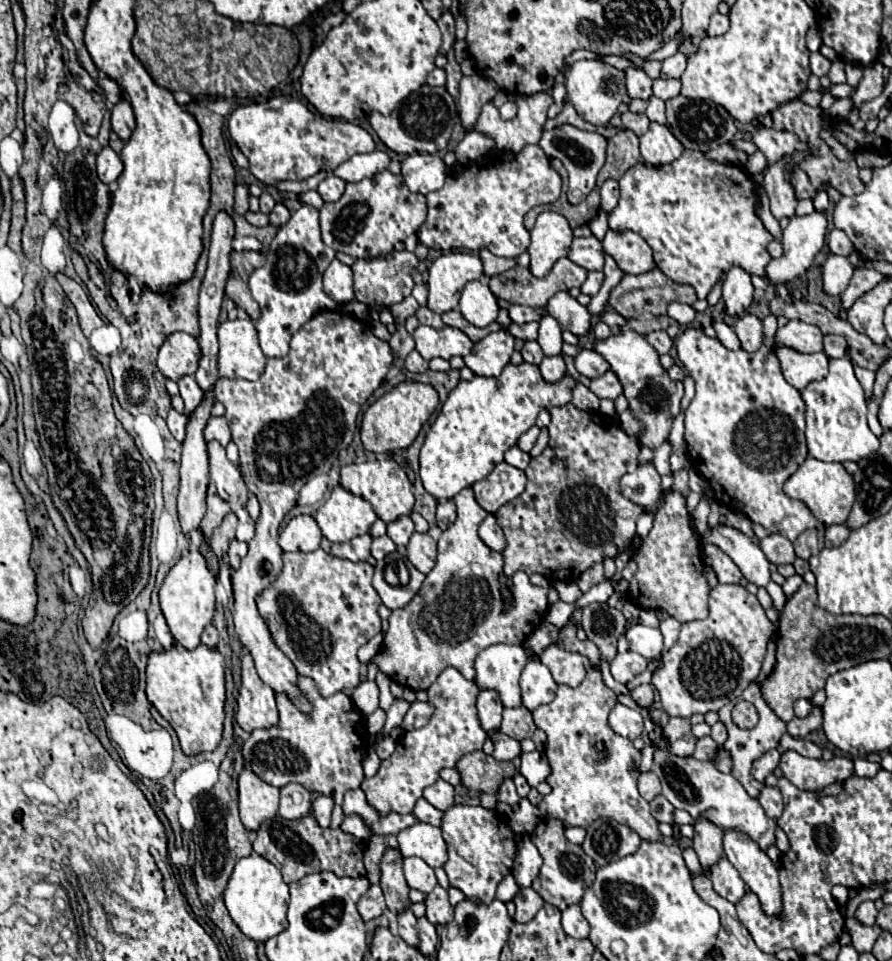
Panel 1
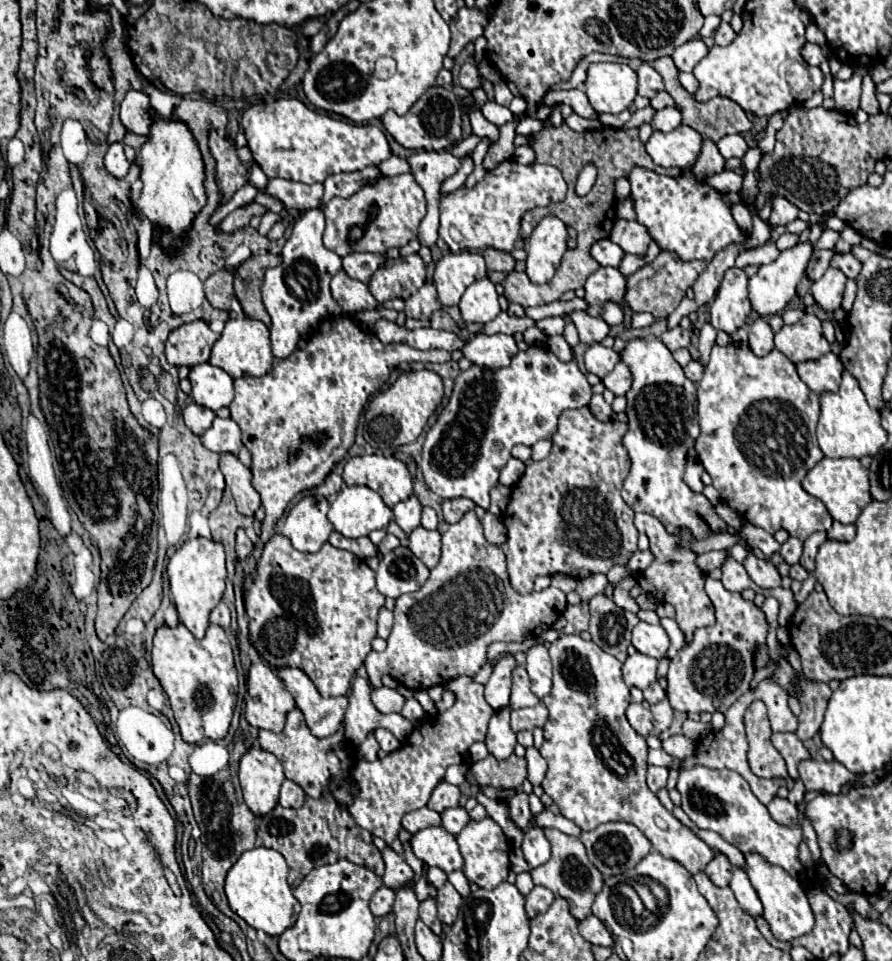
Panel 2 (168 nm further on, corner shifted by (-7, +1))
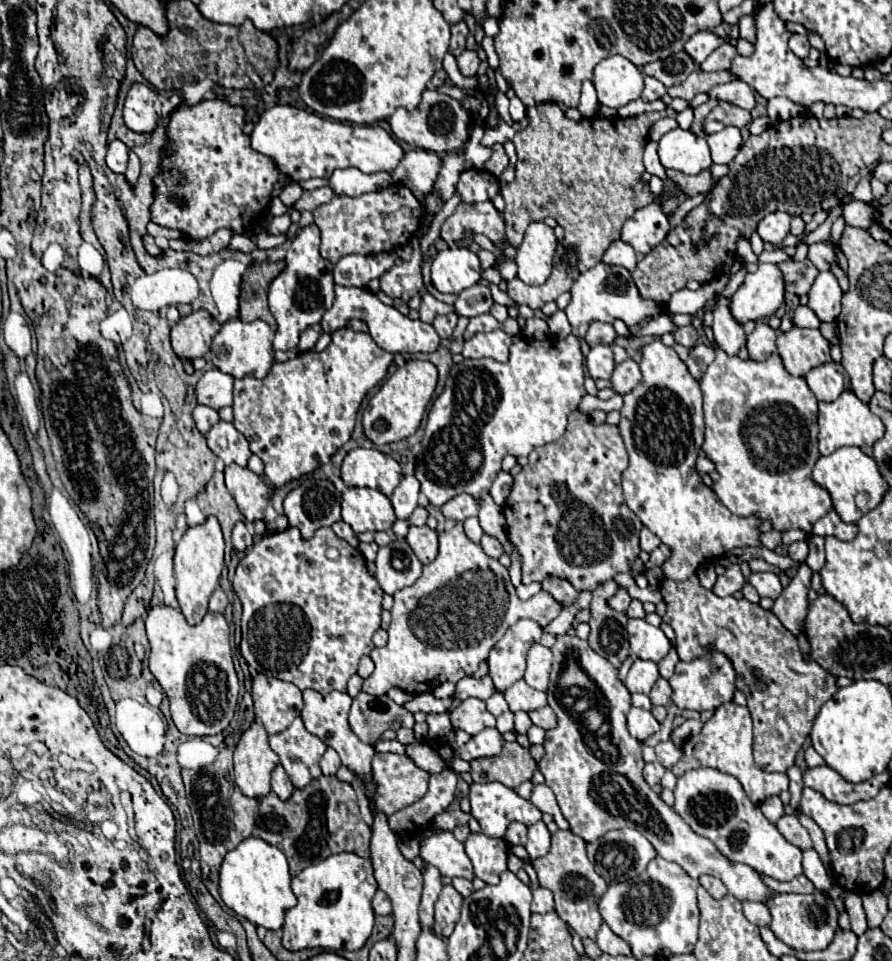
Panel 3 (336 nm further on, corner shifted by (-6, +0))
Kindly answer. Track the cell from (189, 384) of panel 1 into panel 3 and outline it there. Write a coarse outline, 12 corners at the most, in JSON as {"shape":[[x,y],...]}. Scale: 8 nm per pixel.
{"shape":[[213,368],[197,382],[197,402],[233,404],[233,380]]}

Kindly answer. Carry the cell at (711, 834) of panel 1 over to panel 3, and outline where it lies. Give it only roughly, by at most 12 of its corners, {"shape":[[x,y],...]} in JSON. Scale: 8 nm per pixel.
{"shape":[[701,876],[699,884],[717,900],[727,886],[715,876]]}

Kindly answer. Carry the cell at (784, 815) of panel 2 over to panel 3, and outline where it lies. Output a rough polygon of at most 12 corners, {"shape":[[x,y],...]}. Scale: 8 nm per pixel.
{"shape":[[785,814],[777,828],[801,850],[811,848],[809,832],[795,814]]}

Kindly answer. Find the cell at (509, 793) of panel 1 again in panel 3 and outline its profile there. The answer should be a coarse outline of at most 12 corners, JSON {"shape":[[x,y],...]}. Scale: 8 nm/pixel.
{"shape":[[511,822],[505,834],[507,844],[525,844],[527,826]]}

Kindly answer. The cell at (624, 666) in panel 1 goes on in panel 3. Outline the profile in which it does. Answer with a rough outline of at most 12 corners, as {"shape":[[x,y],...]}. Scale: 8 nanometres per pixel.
{"shape":[[635,658],[625,686],[649,694],[659,678],[655,662]]}

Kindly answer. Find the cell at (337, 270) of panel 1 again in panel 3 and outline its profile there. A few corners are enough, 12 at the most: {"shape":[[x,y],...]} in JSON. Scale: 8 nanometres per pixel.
{"shape":[[335,286],[327,334],[351,318],[367,322],[387,352],[435,352],[431,324],[409,320],[367,288]]}

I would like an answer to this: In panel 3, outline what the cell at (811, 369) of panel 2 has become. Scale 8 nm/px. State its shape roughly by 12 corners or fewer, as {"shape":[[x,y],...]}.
{"shape":[[837,362],[815,366],[805,380],[817,400],[833,402],[849,388]]}

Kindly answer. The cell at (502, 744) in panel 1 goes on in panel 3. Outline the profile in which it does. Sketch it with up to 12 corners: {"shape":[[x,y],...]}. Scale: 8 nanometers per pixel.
{"shape":[[495,728],[481,730],[457,748],[463,760],[491,758],[503,748],[503,736]]}

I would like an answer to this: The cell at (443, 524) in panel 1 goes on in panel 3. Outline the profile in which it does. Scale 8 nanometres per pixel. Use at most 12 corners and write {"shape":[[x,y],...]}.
{"shape":[[459,494],[441,506],[447,520],[477,516],[477,502]]}

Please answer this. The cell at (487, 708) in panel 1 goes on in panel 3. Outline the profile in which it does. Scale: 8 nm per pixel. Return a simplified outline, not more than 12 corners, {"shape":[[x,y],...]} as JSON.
{"shape":[[519,620],[491,648],[499,694],[523,678],[527,648],[543,630]]}

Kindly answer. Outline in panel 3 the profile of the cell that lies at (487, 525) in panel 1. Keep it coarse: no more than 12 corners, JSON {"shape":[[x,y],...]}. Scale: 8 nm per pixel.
{"shape":[[483,534],[481,548],[487,556],[499,558],[503,544],[489,534]]}

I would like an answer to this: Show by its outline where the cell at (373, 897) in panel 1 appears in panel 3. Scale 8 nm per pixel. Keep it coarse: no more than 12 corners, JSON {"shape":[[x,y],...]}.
{"shape":[[383,890],[373,896],[375,914],[391,914],[391,900]]}

